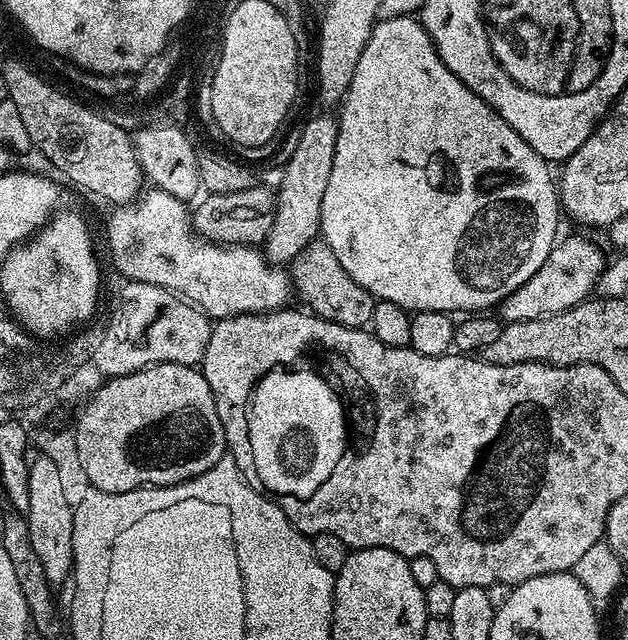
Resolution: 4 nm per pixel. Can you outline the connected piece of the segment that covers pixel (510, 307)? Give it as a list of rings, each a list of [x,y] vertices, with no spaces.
[[[564,239],[554,243],[551,253],[547,253],[547,261],[543,261],[537,272],[527,277],[527,281],[499,305],[499,315],[505,323],[563,313],[594,294],[597,282],[605,272],[607,256],[589,239]]]

